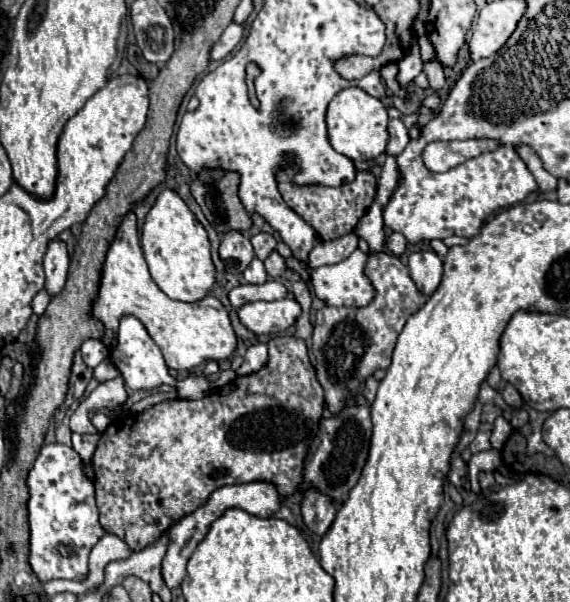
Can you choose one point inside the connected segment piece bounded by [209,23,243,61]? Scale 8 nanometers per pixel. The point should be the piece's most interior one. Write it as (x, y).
(232, 35)

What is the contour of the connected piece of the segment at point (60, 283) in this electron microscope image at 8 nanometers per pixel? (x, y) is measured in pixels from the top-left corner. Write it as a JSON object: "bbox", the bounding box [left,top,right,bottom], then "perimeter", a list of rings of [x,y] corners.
{"bbox":[43,241,69,297],"perimeter":[[[51,241],[49,249],[43,259],[45,267],[45,291],[55,297],[63,291],[65,279],[67,279],[67,267],[69,267],[69,255],[65,249],[65,243],[61,241]]]}

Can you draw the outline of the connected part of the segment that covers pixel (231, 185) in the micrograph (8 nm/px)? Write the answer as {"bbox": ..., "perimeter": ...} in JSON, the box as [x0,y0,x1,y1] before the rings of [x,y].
{"bbox":[191,169,251,233],"perimeter":[[[203,169],[191,183],[191,193],[197,205],[217,233],[233,229],[247,231],[251,227],[251,217],[245,213],[237,197],[237,185],[237,173],[225,173],[221,169]]]}

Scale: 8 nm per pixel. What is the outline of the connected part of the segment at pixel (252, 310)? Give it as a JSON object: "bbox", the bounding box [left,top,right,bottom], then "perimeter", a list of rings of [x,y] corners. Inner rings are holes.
{"bbox":[237,299,301,337],"perimeter":[[[293,299],[279,301],[255,301],[237,309],[241,323],[255,335],[273,337],[287,331],[301,315],[301,305]]]}

